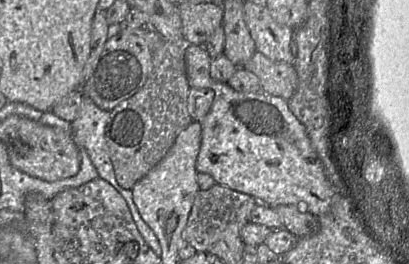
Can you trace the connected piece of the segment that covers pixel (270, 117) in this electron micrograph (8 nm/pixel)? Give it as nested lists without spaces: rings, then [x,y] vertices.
[[[187,45],[185,64],[189,85],[191,88],[210,88],[215,93],[210,111],[200,122],[201,145],[196,170],[211,175],[219,185],[252,196],[260,204],[270,207],[293,205],[316,217],[325,214],[333,202],[333,191],[305,127],[290,111],[288,101],[261,90],[253,93],[235,91],[227,82],[219,82],[211,77],[211,61],[212,58],[203,45]]]

